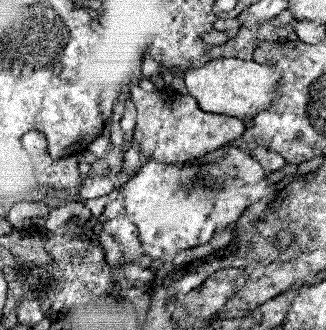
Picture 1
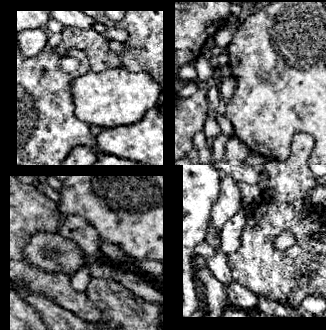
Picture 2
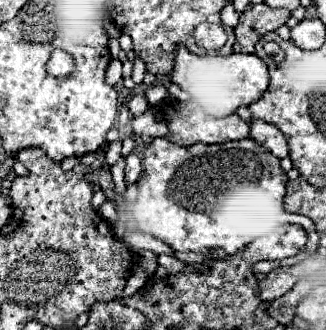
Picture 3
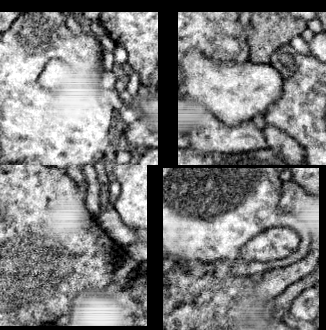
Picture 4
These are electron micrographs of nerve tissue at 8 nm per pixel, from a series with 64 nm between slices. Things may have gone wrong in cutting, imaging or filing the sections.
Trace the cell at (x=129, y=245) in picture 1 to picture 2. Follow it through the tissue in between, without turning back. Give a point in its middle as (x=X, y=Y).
(x=228, y=203)

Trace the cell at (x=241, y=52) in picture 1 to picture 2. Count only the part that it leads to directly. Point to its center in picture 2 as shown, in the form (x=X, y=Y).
(x=100, y=59)

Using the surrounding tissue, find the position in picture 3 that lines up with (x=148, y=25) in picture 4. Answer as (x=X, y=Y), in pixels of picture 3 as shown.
(x=154, y=14)

